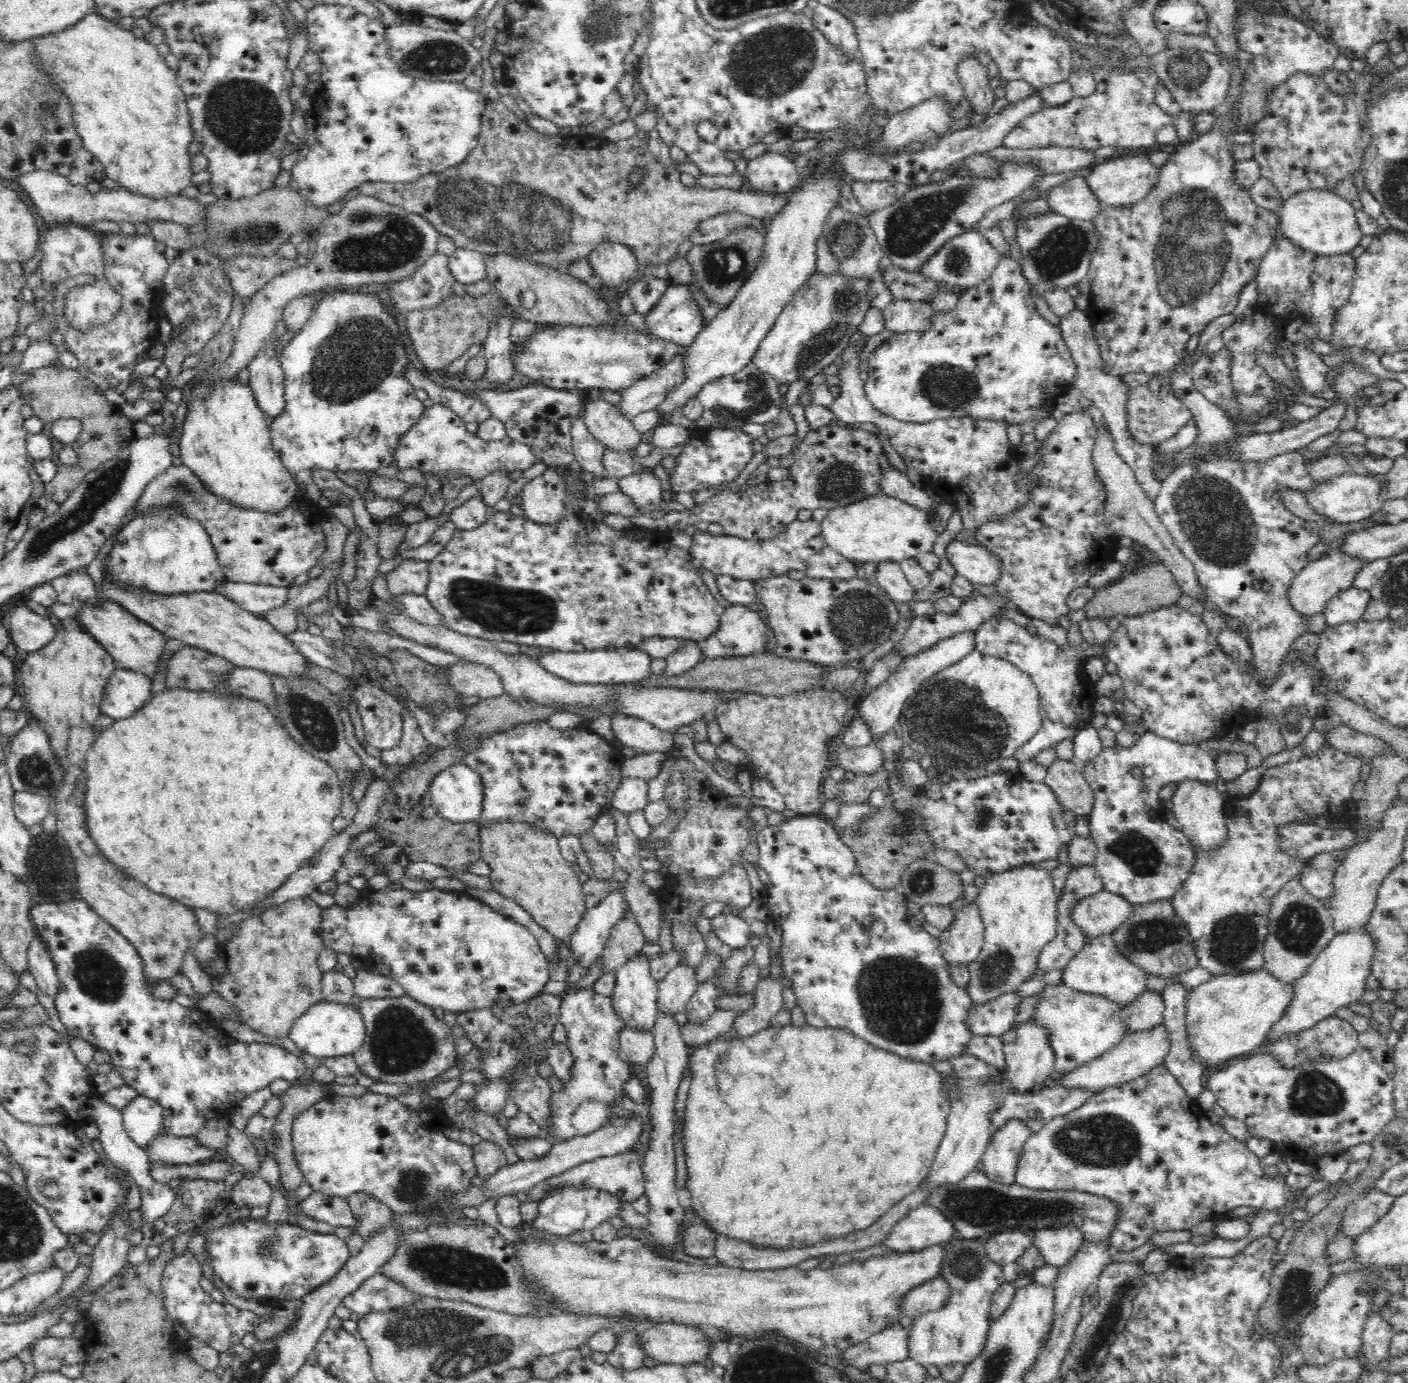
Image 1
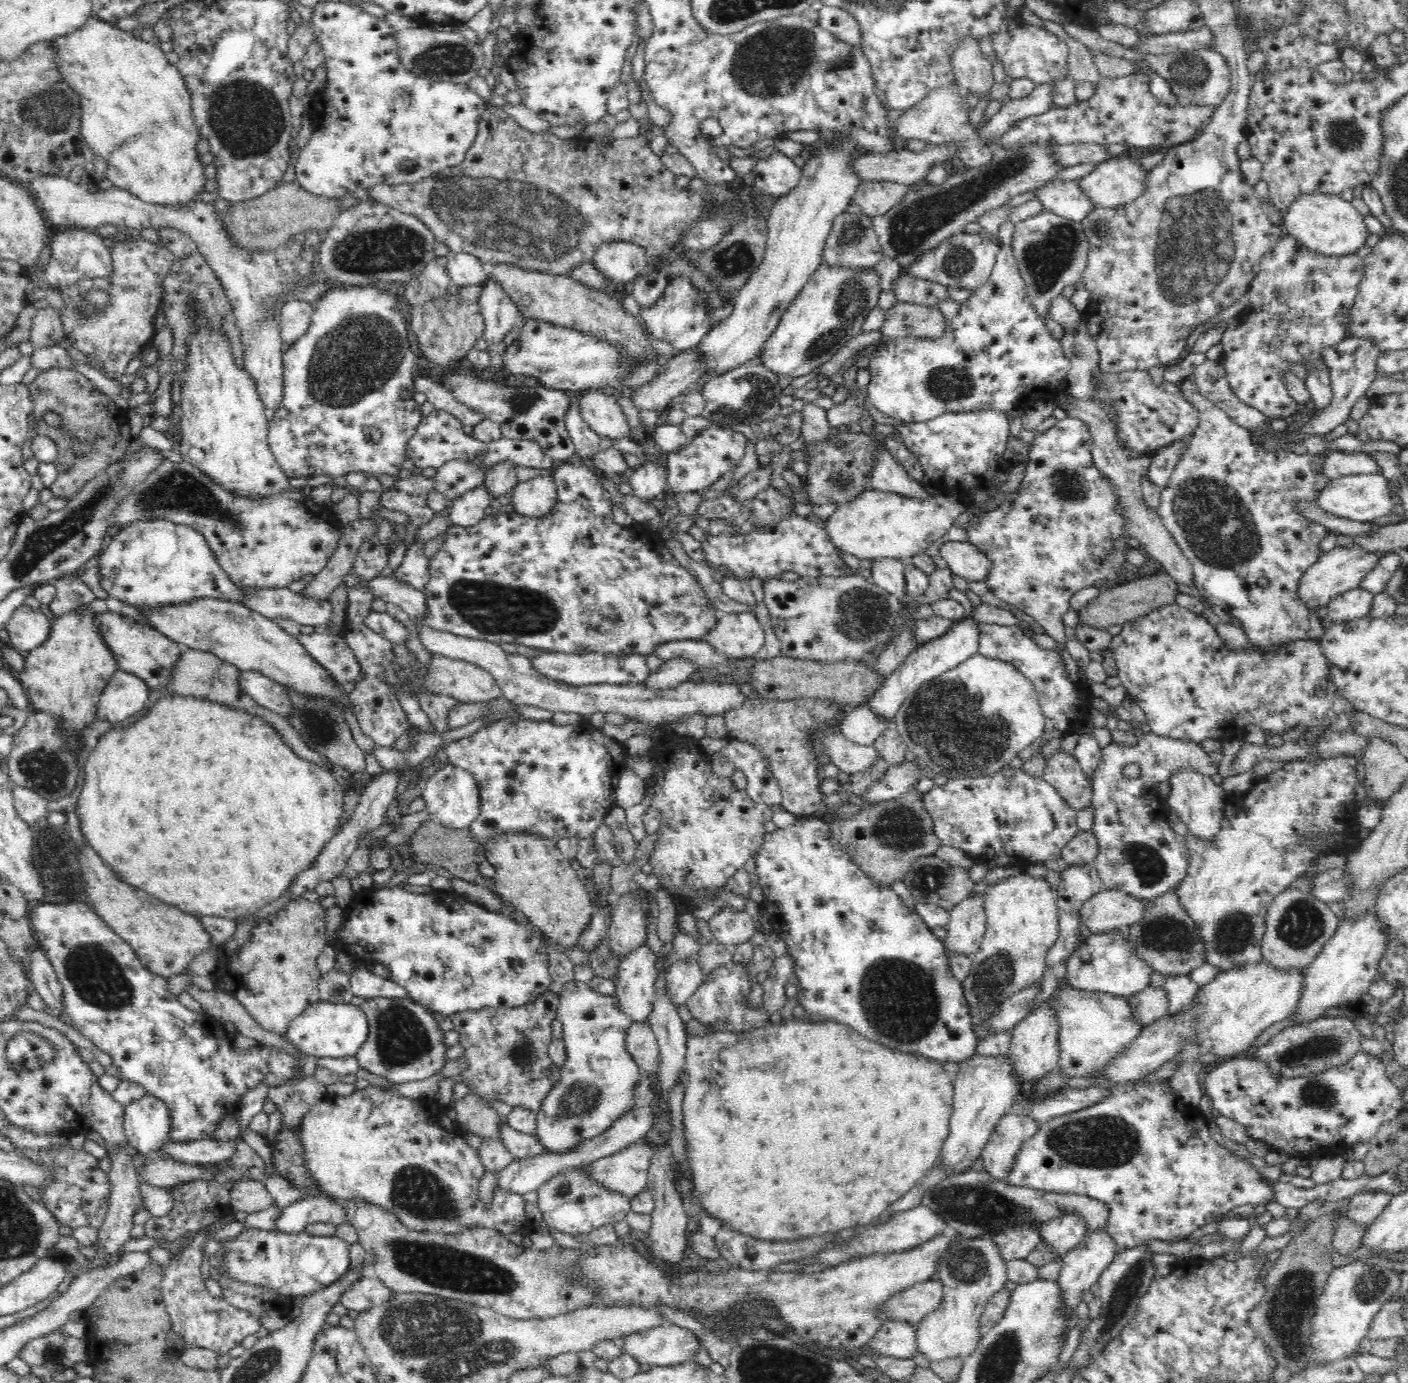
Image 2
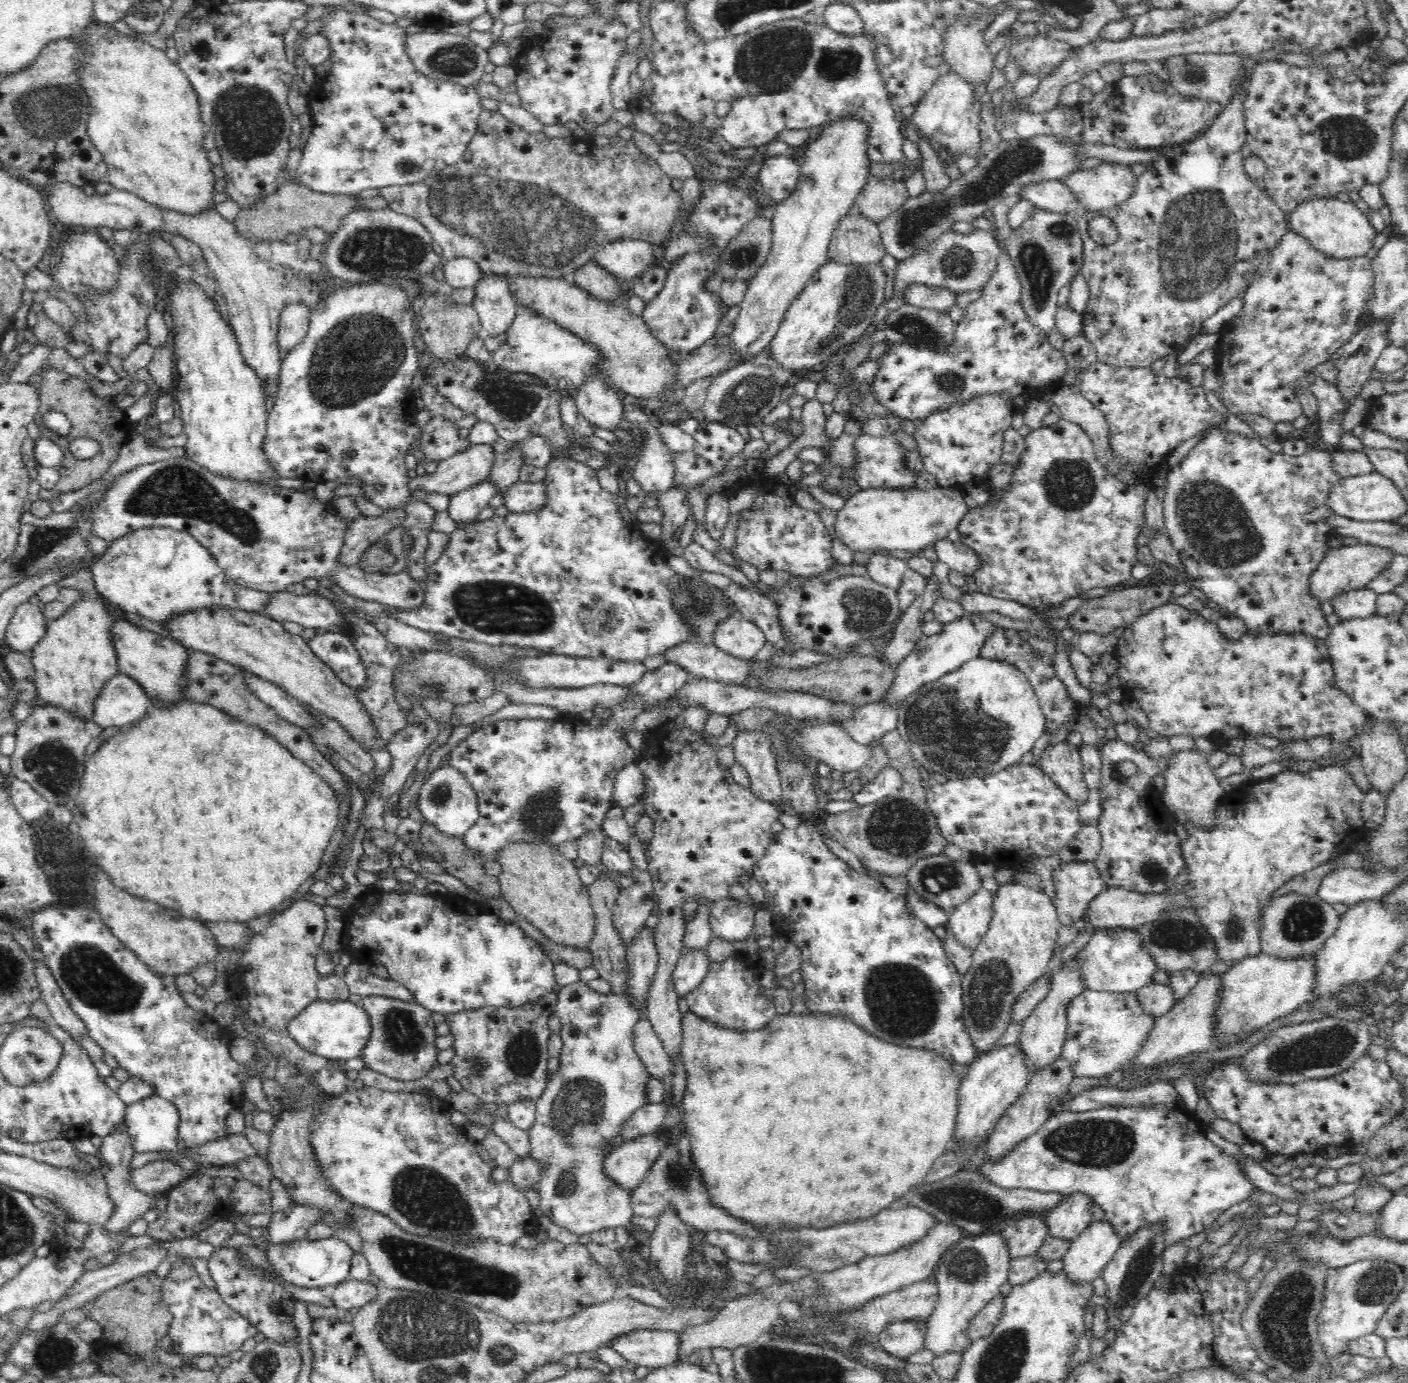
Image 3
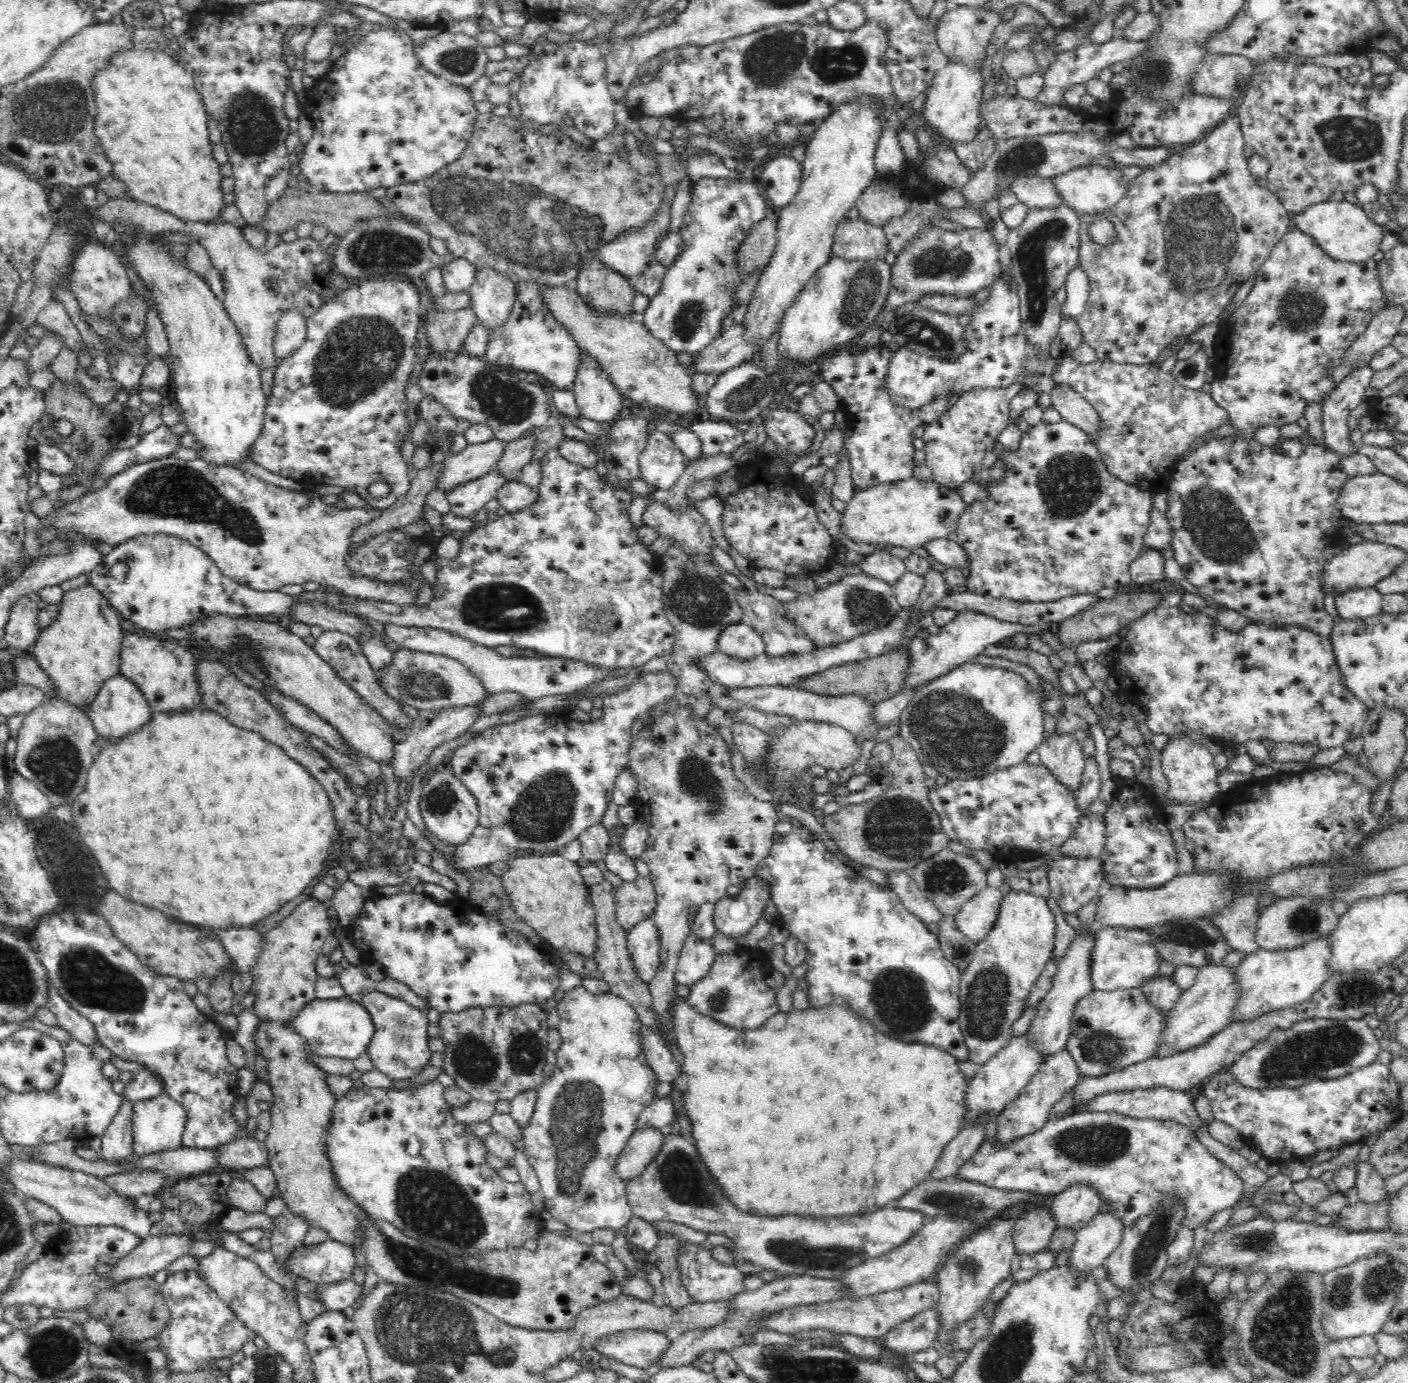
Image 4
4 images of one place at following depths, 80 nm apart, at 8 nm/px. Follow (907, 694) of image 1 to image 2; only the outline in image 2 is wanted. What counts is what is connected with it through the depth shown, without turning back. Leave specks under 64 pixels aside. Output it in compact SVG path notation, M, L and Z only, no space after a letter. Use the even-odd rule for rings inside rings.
M963 620L956 626L952 626L944 636L934 638L928 644L920 644L907 657L905 662L885 678L881 685L871 694L867 700L867 707L884 723L894 725L895 718L903 702L912 696L925 682L944 674L947 670L958 666L971 654L979 652L978 621Z

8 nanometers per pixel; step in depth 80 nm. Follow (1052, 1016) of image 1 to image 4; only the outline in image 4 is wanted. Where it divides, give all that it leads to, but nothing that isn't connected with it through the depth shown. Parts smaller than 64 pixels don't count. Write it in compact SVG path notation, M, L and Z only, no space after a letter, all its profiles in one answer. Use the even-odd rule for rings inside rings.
M1139 988L1092 990L1084 998L1079 998L1074 1008L1065 1049L1074 1059L1081 1078L1106 1076L1151 1058L1159 1043L1164 1019L1165 1014L1150 1007Z

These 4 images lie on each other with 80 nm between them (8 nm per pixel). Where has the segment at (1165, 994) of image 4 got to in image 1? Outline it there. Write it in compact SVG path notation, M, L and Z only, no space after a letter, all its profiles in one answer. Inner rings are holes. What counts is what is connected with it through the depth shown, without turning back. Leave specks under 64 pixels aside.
M1146 989L1122 1009L1119 1019L1127 1030L1126 1034L1134 1033L1161 1025L1164 1012L1161 993Z

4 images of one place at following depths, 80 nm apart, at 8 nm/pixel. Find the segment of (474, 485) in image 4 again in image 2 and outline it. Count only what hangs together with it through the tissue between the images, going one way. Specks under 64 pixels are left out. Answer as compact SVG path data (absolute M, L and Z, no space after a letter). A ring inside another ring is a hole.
M479 485L456 498L450 507L449 518L452 525L469 528L478 525L487 515L486 508L490 504L485 486Z

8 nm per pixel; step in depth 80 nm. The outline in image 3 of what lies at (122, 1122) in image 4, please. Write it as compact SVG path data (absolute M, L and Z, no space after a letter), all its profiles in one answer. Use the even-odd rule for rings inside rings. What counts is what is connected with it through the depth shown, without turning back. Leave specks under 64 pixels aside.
M122 1124L114 1134L108 1134L104 1138L103 1146L100 1148L101 1156L104 1157L107 1164L107 1171L102 1175L107 1184L108 1198L110 1203L112 1203L112 1207L114 1207L110 1218L104 1224L104 1231L108 1235L116 1237L116 1239L119 1238L119 1235L128 1233L128 1230L136 1220L141 1219L146 1212L154 1209L154 1206L156 1206L154 1195L134 1187L134 1183L130 1179L132 1178L132 1172L135 1170L132 1168L132 1154L134 1154L134 1151L131 1140L126 1132L125 1124Z

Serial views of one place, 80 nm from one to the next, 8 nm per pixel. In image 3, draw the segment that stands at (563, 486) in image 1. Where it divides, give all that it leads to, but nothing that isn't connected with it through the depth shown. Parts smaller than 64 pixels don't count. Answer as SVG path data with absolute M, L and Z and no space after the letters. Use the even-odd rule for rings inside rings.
M544 481L516 482L504 492L504 505L515 513L538 512L548 502L548 485Z

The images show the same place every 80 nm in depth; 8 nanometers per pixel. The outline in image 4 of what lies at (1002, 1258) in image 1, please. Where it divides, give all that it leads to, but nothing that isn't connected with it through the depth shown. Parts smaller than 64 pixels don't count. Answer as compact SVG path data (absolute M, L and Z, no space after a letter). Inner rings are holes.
M1040 1206L1014 1222L1012 1241L1016 1255L1044 1251L1056 1231L1050 1207Z

